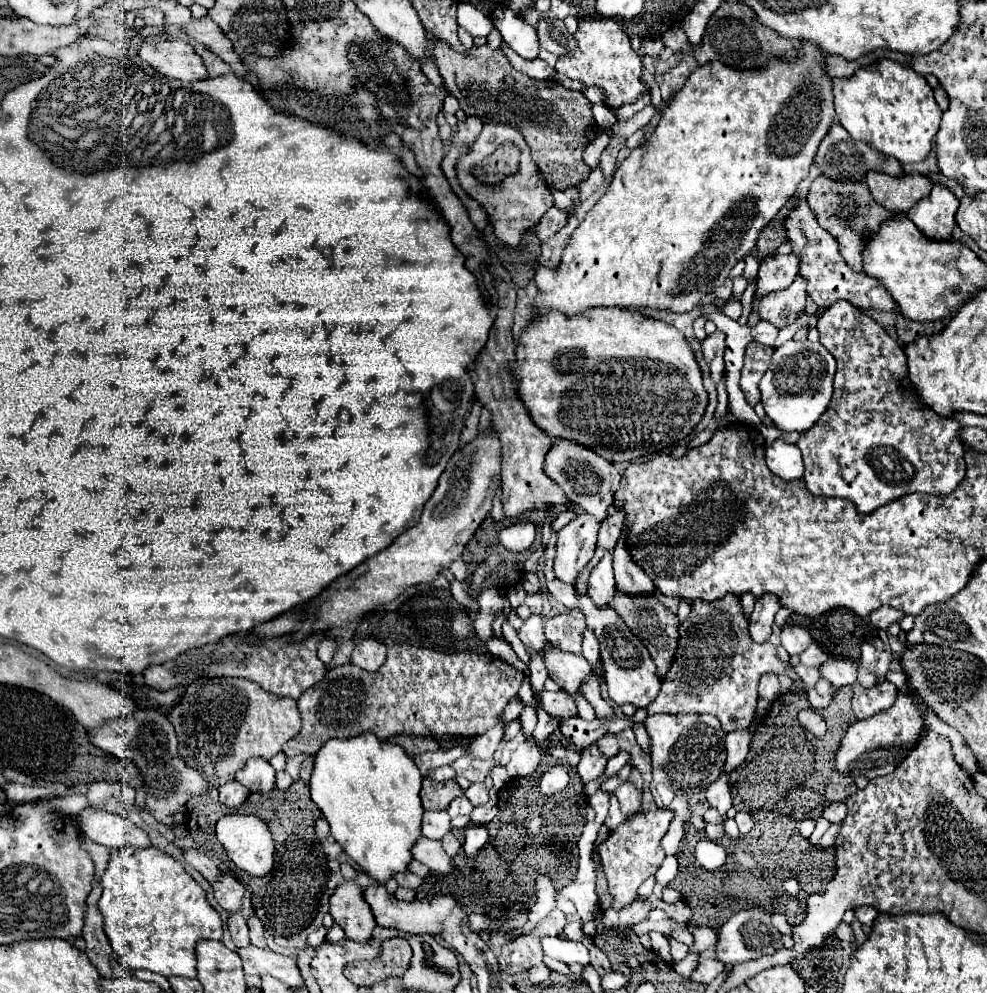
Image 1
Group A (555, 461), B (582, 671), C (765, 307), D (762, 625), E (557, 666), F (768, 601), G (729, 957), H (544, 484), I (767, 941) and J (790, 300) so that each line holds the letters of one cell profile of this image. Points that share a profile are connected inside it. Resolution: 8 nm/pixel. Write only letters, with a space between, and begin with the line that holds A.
A
B E
C J
D F
G I
H

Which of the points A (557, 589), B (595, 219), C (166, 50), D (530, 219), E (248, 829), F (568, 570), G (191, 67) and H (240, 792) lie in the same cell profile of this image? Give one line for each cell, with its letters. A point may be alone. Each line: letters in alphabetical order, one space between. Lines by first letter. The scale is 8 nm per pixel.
A
B
C G
D
E
F
H

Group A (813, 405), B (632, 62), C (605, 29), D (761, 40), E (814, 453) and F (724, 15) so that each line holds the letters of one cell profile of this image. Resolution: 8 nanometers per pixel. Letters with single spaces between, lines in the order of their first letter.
A
B C
D F
E

